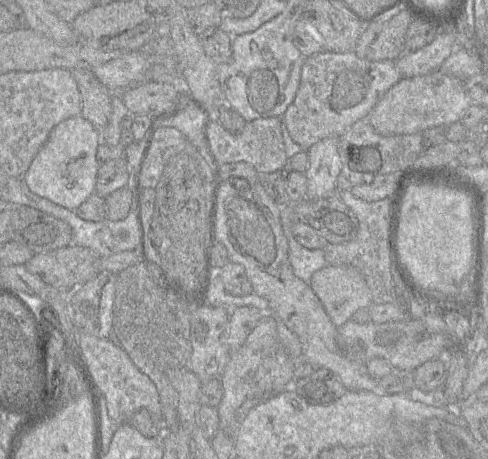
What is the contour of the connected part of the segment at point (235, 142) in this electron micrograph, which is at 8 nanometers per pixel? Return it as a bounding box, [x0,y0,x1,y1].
[205,117,289,173]

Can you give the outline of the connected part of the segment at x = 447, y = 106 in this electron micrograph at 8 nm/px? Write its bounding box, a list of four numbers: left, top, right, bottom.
[368,70,471,136]

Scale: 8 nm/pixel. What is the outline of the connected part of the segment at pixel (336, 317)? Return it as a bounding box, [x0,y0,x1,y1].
[309,265,373,327]

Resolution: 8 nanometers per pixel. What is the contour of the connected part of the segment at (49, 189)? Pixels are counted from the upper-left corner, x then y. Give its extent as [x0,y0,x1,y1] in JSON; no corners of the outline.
[21,115,101,211]

